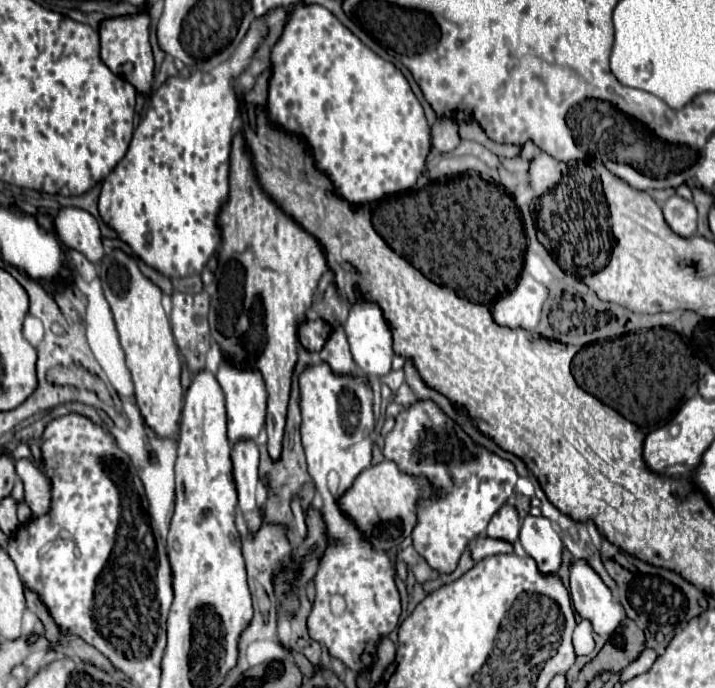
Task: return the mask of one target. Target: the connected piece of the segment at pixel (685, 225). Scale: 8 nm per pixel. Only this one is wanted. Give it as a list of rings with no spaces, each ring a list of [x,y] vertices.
[[[673,195],[663,205],[663,215],[667,225],[681,237],[693,237],[697,231],[697,209],[693,201]]]

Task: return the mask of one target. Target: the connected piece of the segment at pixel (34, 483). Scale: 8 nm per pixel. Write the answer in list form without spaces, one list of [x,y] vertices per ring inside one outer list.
[[[31,459],[15,461],[15,471],[23,479],[23,501],[31,507],[33,515],[43,515],[45,511],[49,511],[49,479],[41,475]]]

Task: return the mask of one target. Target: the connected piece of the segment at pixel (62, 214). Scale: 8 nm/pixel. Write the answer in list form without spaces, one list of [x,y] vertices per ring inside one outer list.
[[[77,207],[61,209],[55,217],[55,231],[67,247],[81,251],[89,261],[101,263],[105,257],[99,225],[87,211]]]

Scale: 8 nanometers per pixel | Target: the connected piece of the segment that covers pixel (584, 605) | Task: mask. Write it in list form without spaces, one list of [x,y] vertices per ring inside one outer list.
[[[581,561],[571,565],[571,601],[581,619],[587,619],[593,631],[601,637],[609,637],[625,619],[623,607],[613,599],[609,587],[599,575]]]

